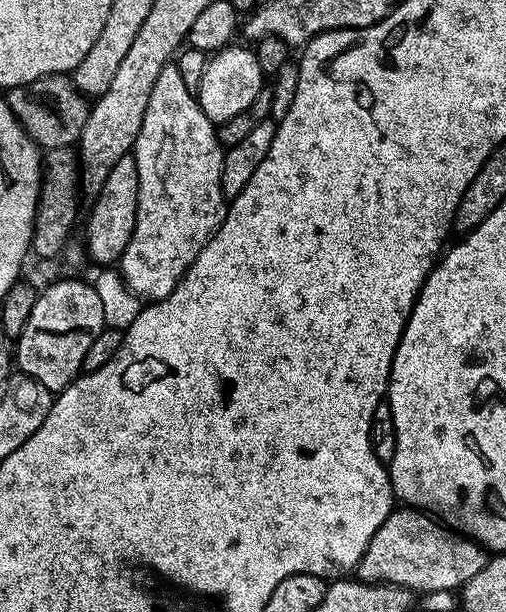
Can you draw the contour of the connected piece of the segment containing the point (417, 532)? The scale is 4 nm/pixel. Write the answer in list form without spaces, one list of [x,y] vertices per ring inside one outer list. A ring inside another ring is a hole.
[[[395,507],[385,519],[385,523],[377,527],[377,535],[369,539],[369,547],[365,547],[365,555],[359,564],[357,577],[358,580],[368,583],[400,585],[419,595],[429,591],[449,591],[450,589],[459,591],[465,583],[469,583],[469,579],[473,579],[473,575],[477,575],[477,571],[481,571],[481,567],[485,567],[488,560],[488,550],[484,549],[479,542],[452,531],[434,516],[414,507]]]

